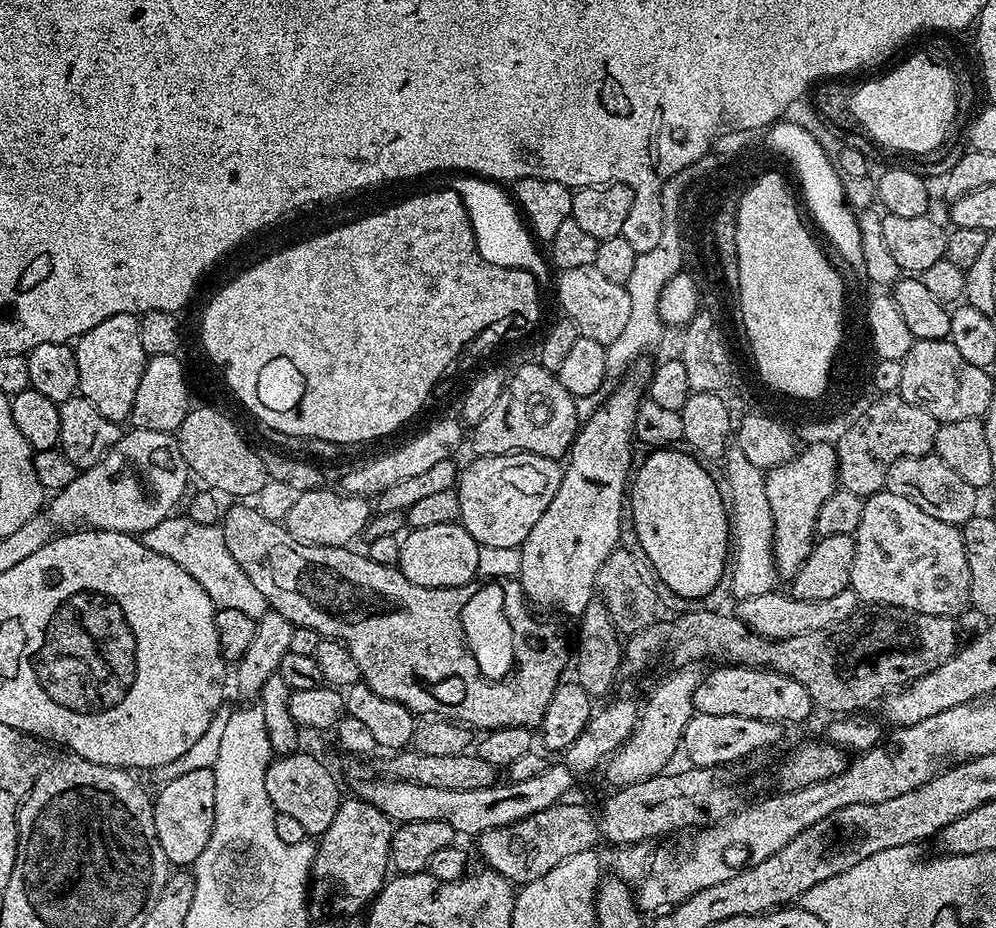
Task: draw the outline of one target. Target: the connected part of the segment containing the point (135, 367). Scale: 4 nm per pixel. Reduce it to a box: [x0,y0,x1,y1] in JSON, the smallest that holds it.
[75,313,150,422]

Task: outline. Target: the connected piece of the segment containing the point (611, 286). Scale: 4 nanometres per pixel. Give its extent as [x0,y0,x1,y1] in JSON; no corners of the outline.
[556,266,630,346]

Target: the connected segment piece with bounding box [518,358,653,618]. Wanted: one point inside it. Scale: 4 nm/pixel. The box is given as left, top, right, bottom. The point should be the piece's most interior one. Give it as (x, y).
(560, 558)

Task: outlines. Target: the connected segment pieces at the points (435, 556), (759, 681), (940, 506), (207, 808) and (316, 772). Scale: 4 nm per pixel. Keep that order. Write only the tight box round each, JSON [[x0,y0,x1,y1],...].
[[398,522,480,588],[693,664,814,726],[884,454,978,526],[152,769,214,866],[266,750,342,838]]

